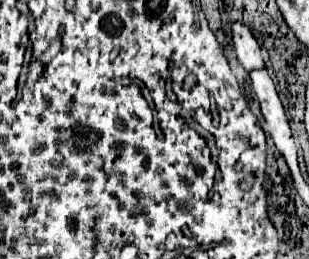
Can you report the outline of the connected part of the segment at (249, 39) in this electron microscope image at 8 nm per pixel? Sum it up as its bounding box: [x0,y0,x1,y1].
[232,22,264,72]

